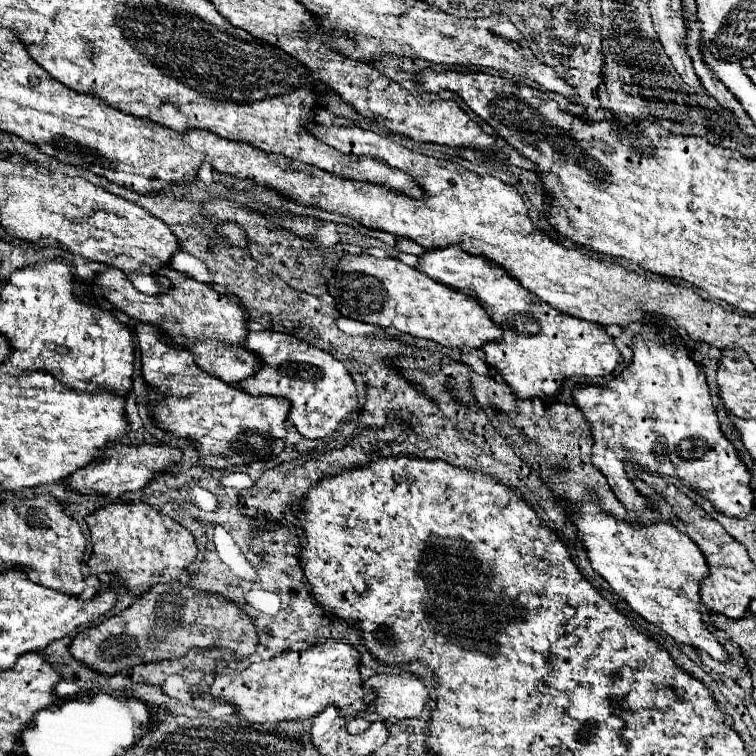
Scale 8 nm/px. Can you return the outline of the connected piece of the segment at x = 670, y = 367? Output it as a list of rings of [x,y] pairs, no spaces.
[[[651,318],[651,320],[653,320],[653,324],[643,326],[633,336],[633,346],[631,346],[633,362],[617,378],[613,378],[605,386],[589,384],[589,386],[573,388],[573,404],[579,410],[583,410],[585,420],[591,426],[593,454],[599,460],[593,466],[599,472],[603,472],[603,410],[611,410],[611,414],[607,418],[607,432],[609,432],[609,440],[611,440],[611,476],[605,476],[605,478],[607,478],[611,490],[615,492],[615,496],[619,498],[619,502],[627,510],[641,512],[643,508],[653,506],[653,502],[645,500],[635,490],[635,486],[629,482],[629,478],[625,474],[625,464],[637,462],[639,466],[647,468],[649,472],[683,480],[691,490],[699,492],[703,498],[711,500],[711,504],[725,516],[743,518],[743,516],[751,514],[751,510],[753,510],[753,490],[749,486],[751,474],[745,468],[745,464],[739,460],[733,444],[723,436],[723,432],[719,428],[719,420],[717,420],[717,414],[711,404],[711,394],[707,390],[705,372],[699,364],[695,364],[691,360],[691,354],[685,346],[680,346],[672,341],[664,344],[661,340],[657,342],[655,326],[659,326],[659,324],[657,324],[657,318]]]

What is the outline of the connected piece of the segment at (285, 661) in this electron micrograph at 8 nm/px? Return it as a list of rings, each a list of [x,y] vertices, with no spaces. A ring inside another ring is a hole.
[[[327,640],[325,644],[301,652],[283,652],[271,660],[251,664],[243,672],[227,670],[219,662],[209,694],[235,706],[235,714],[253,724],[307,720],[323,712],[327,706],[339,708],[339,716],[349,720],[375,700],[375,692],[363,690],[361,682],[359,652],[345,642]]]

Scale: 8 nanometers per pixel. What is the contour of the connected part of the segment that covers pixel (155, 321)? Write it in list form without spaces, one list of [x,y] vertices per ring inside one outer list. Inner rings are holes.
[[[107,268],[87,284],[97,288],[101,298],[109,302],[111,308],[125,312],[129,318],[139,322],[157,326],[169,346],[193,352],[195,364],[201,370],[207,370],[211,376],[217,376],[227,384],[237,384],[259,370],[259,358],[241,346],[247,336],[247,314],[239,302],[231,300],[227,294],[219,294],[209,284],[201,284],[175,270],[169,272],[169,268],[161,268],[159,274],[169,278],[173,286],[171,292],[159,296],[145,296],[135,292],[135,288],[127,284],[127,276],[115,268]]]

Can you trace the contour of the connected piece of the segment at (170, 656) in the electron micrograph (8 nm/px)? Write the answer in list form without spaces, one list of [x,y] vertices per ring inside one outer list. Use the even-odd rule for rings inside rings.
[[[171,582],[151,588],[115,618],[107,618],[99,626],[79,632],[71,642],[71,656],[99,674],[113,676],[133,668],[135,656],[147,664],[183,658],[189,650],[207,648],[227,648],[235,654],[235,660],[253,654],[257,648],[257,632],[251,618],[247,618],[237,604],[217,594],[183,588],[181,582]]]

